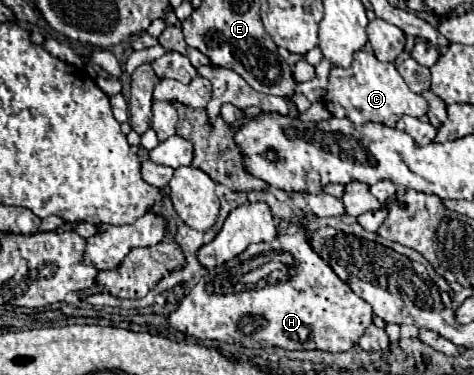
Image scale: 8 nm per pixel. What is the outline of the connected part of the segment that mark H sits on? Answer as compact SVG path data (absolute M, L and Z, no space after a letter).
M298 226L296 234L280 234L272 242L258 242L248 246L234 260L210 268L206 276L190 290L180 306L166 316L170 328L194 336L198 340L218 340L248 348L284 348L284 350L350 350L364 330L372 324L372 306L352 292L336 272L316 254L310 244L306 226Z

